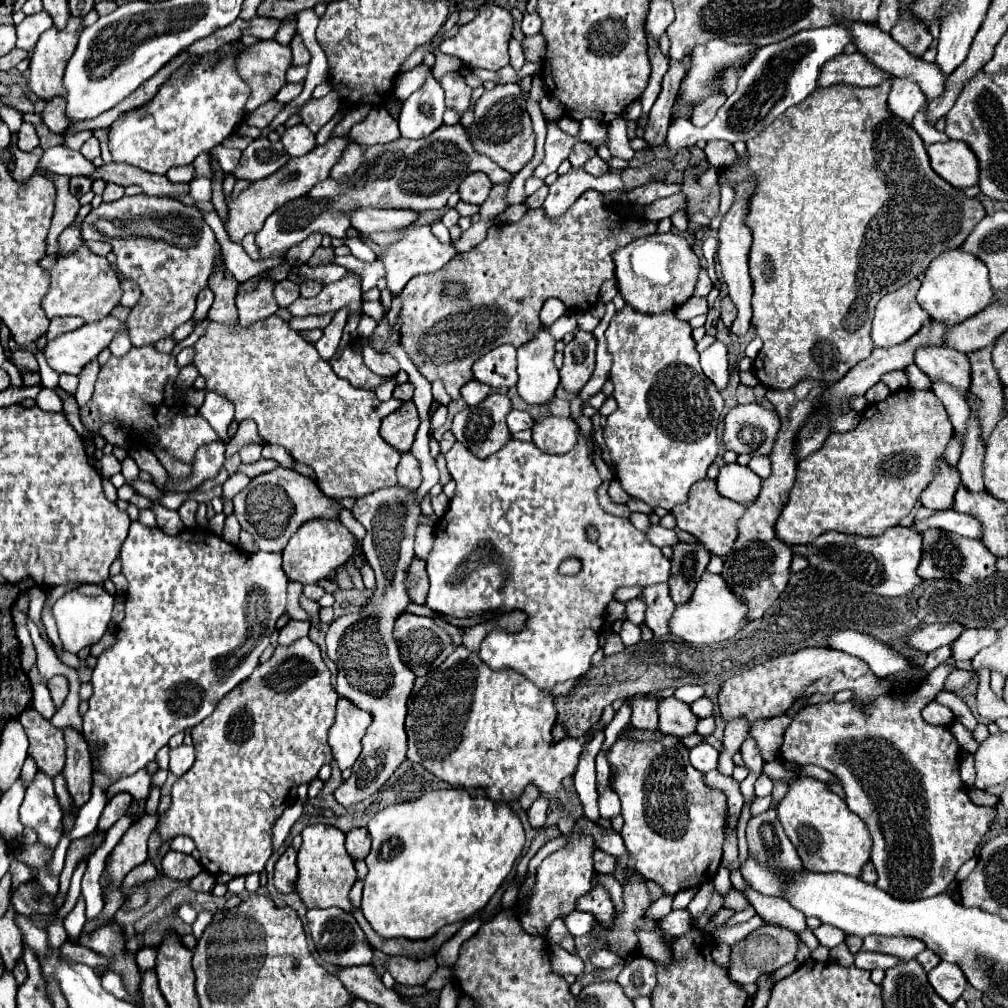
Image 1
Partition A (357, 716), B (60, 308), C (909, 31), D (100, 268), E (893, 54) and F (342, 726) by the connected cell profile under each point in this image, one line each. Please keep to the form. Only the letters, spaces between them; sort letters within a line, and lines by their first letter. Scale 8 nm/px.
A F
B D
C
E

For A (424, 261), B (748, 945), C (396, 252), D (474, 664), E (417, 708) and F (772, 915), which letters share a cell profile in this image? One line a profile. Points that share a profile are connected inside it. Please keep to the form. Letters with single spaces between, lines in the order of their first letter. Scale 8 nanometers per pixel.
A C
B
D E
F

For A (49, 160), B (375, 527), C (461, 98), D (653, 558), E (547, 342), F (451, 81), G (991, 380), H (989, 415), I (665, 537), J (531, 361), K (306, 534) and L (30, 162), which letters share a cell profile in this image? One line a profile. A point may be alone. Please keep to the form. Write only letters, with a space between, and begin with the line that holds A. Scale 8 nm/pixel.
A
B
C F
D
E J
G H
I
K
L

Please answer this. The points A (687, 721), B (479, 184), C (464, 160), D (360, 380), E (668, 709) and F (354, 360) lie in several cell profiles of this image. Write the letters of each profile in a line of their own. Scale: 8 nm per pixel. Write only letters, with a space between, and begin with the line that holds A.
A E
B
C
D F

